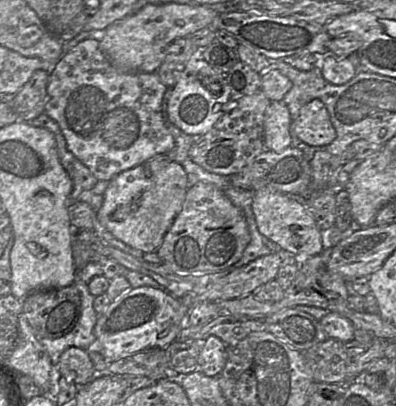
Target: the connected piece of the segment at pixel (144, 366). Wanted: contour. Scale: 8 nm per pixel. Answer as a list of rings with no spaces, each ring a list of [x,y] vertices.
[[[149,348],[119,360],[109,362],[107,372],[112,375],[145,376],[154,381],[174,379],[179,373],[170,371],[170,362],[163,348]]]

